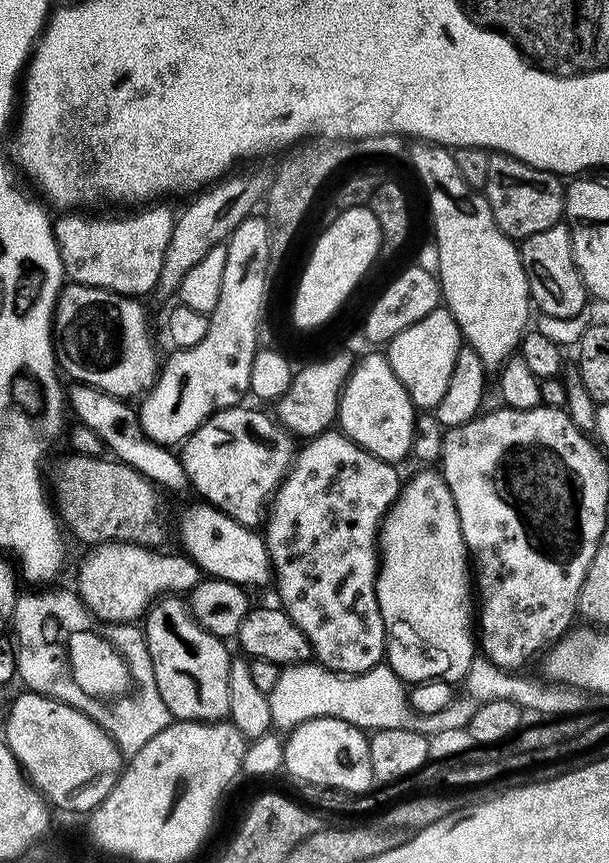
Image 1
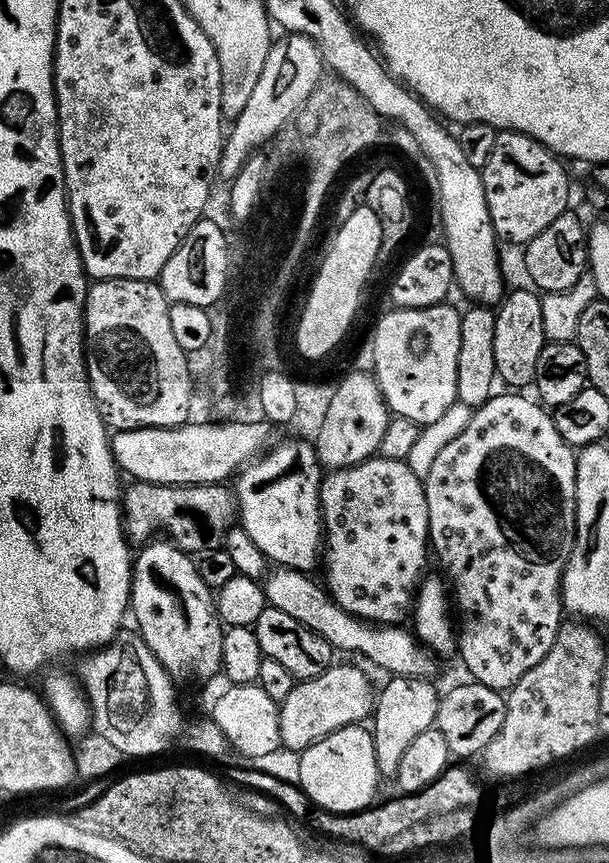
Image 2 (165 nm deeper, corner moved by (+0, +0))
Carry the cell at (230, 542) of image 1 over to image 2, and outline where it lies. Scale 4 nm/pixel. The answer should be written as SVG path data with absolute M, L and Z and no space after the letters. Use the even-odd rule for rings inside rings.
M283 566L272 571L269 571L262 580L267 603L271 607L284 611L285 614L290 614L290 618L302 622L302 626L326 638L326 642L330 642L333 649L361 652L370 663L385 668L392 676L435 677L437 657L429 652L407 627L370 624L367 620L359 620L357 616L351 616L333 602L323 583L315 584L311 580L313 577L309 573Z

